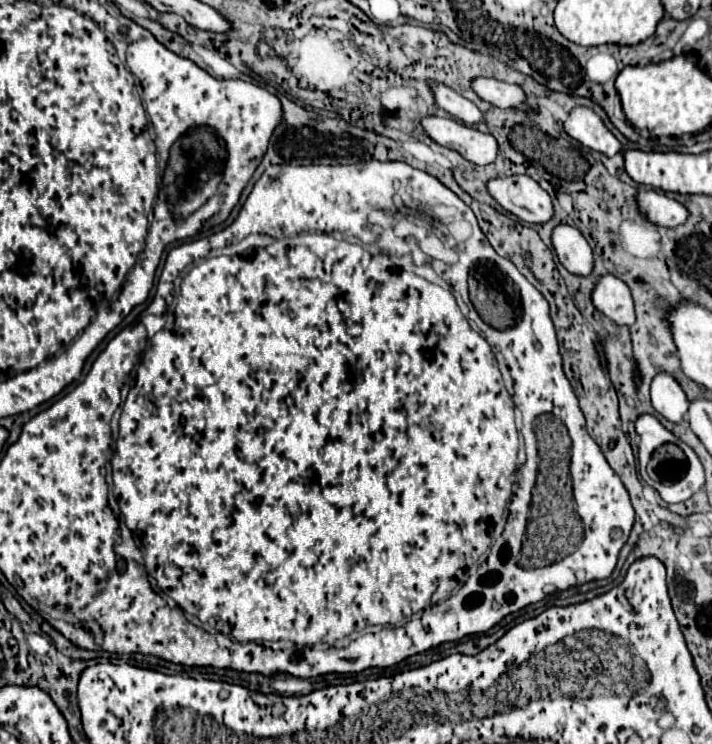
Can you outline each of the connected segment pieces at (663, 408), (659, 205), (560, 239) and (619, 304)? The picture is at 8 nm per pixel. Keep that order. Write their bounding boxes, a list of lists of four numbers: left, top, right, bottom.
[[650,373,688,421],[638,189,690,227],[552,225,592,275],[592,275,634,325]]

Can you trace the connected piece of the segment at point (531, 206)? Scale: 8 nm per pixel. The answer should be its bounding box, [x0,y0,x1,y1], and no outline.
[486,175,552,223]

